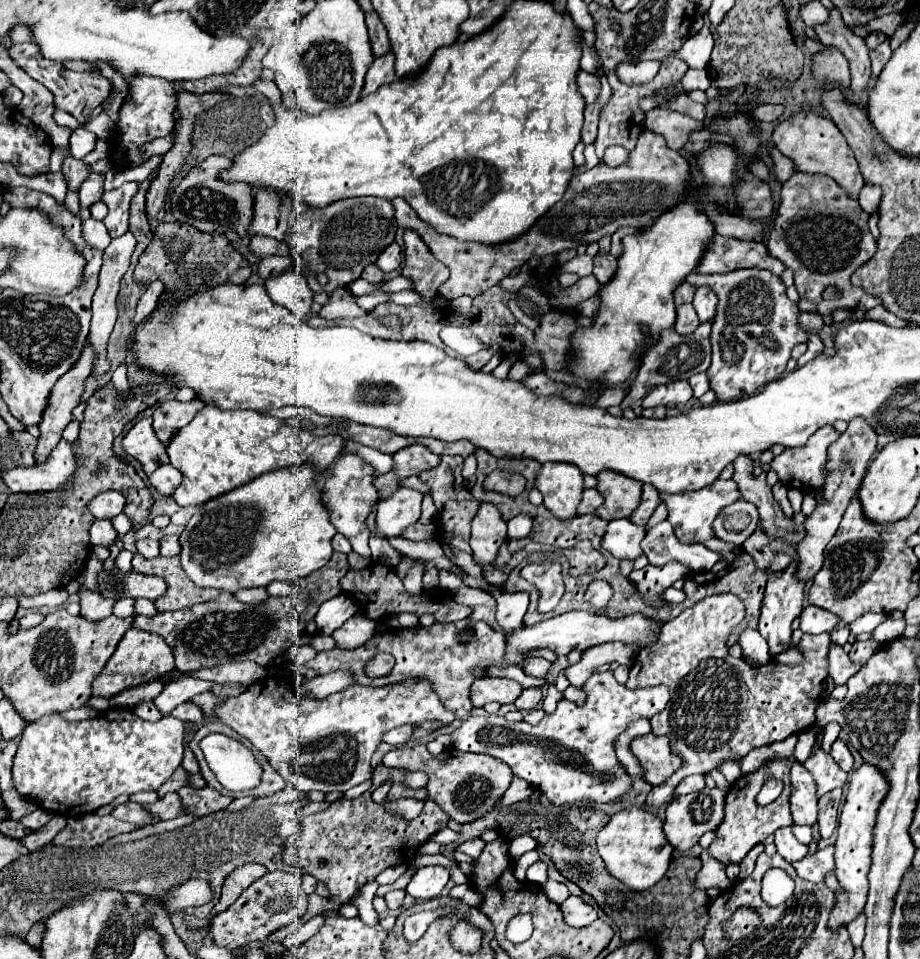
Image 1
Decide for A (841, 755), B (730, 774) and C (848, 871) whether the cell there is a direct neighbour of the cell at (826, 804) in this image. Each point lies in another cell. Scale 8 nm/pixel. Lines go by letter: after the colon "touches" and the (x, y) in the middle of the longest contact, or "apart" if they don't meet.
A: apart
B: apart
C: touches (838, 817)

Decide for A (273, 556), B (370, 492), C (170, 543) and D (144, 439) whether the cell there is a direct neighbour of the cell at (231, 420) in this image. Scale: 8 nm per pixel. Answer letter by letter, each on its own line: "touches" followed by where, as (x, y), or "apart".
A: touches (263, 474)
B: touches (331, 466)
C: apart
D: touches (168, 456)

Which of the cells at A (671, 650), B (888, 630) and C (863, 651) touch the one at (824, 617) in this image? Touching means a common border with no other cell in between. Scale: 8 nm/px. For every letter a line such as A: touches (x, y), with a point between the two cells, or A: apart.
A: touches (815, 634)
B: apart
C: apart

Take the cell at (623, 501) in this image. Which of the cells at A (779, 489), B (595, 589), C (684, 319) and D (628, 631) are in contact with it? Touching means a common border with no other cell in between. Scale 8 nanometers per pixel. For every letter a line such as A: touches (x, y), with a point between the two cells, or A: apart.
A: apart
B: apart
C: apart
D: apart

